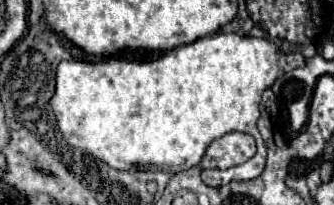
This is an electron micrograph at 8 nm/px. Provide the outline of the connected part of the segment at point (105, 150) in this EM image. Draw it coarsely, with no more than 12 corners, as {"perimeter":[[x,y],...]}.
{"perimeter":[[215,33],[149,59],[57,65],[63,139],[121,171],[179,173],[231,131],[265,169],[261,93],[305,65]]}

